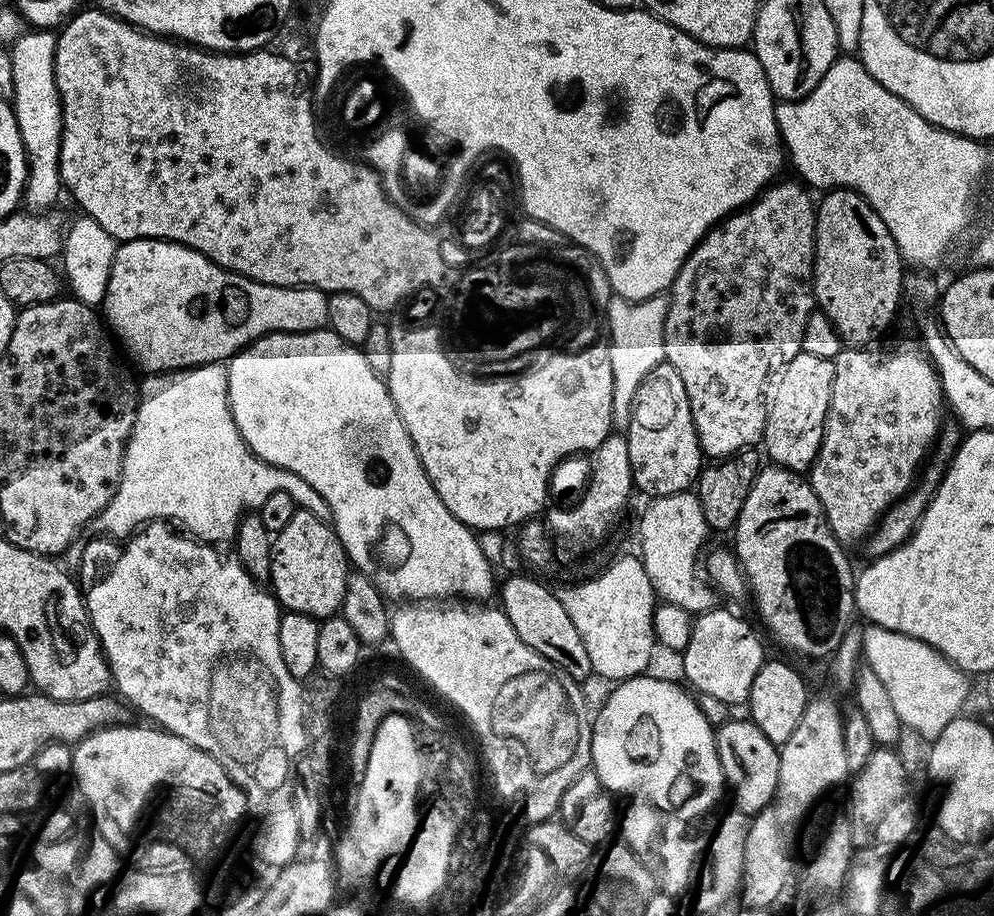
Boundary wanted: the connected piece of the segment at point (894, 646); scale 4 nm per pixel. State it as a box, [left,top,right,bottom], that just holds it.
[863,624,970,741]

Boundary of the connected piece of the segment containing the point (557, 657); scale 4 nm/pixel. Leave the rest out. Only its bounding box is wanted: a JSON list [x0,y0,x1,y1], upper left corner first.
[499,576,593,682]

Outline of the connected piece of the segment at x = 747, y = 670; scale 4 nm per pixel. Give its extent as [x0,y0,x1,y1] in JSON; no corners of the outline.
[682,606,766,706]

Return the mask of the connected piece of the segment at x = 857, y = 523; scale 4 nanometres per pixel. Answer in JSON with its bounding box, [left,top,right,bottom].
[810,346,946,546]

